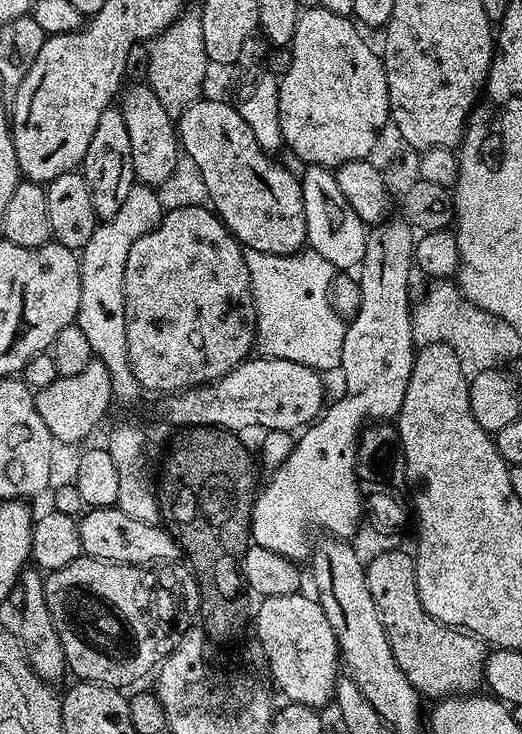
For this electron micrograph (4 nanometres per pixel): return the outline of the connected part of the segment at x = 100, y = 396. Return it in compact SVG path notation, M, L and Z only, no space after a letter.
M92 359L79 374L57 376L48 388L39 389L35 393L36 409L42 414L42 422L50 430L50 434L60 443L76 444L84 440L104 420L108 407L113 407L110 374L101 360Z

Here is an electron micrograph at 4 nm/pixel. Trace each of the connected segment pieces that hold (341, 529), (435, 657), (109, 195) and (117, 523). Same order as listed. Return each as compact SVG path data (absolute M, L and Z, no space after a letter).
M393 218L385 219L383 222L375 225L375 227L373 227L371 231L367 233L368 241L366 242L365 258L363 261L361 261L358 267L358 274L360 274L360 309L357 310L356 317L354 317L353 320L349 319L347 321L347 324L344 330L344 341L342 342L342 358L340 359L340 363L338 365L338 371L340 371L341 374L344 375L344 393L342 393L341 396L338 397L337 400L333 402L333 404L331 401L331 403L329 403L327 407L325 407L323 411L321 411L318 419L315 422L307 425L307 427L305 427L303 431L299 433L298 439L292 445L292 453L290 453L289 456L286 458L286 462L282 462L282 466L279 468L279 470L277 470L277 472L271 473L269 480L272 480L272 481L270 481L269 484L265 486L265 488L263 485L263 487L259 489L258 495L256 497L256 502L255 504L252 505L252 530L250 533L251 543L257 544L258 546L262 546L266 550L274 550L274 554L282 554L284 557L287 558L287 560L304 562L309 559L310 553L314 547L314 539L312 540L311 532L316 532L316 531L324 532L320 534L327 534L329 537L332 537L332 538L352 538L352 535L355 534L356 527L358 527L360 524L360 488L362 489L361 481L358 479L356 474L356 450L360 443L360 437L365 427L368 425L371 425L373 422L388 422L388 421L391 421L393 418L396 418L400 412L400 407L402 406L403 399L404 397L406 397L406 388L410 383L411 370L415 364L415 358L417 354L417 349L416 349L417 345L414 338L412 337L412 313L414 309L414 299L412 300L411 294L408 293L408 287L410 287L412 284L412 272L414 273L414 229L412 225L409 224L408 221L403 218L397 218L397 220L392 220L392 219Z
M380 552L366 564L366 582L378 606L390 650L421 697L476 694L485 687L489 645L478 636L438 622L422 606L416 585L416 561L404 552Z
M119 107L107 108L102 118L98 118L98 127L94 130L94 138L90 138L82 171L86 186L90 186L90 202L94 202L97 217L101 221L114 218L114 214L118 214L122 207L122 202L126 202L126 194L130 194L134 183L130 133L126 131L126 121L122 119Z
M115 506L110 508L88 508L79 517L80 547L83 555L96 560L109 560L111 564L134 564L137 566L160 566L165 562L181 559L180 544L160 524L147 524L122 514Z

